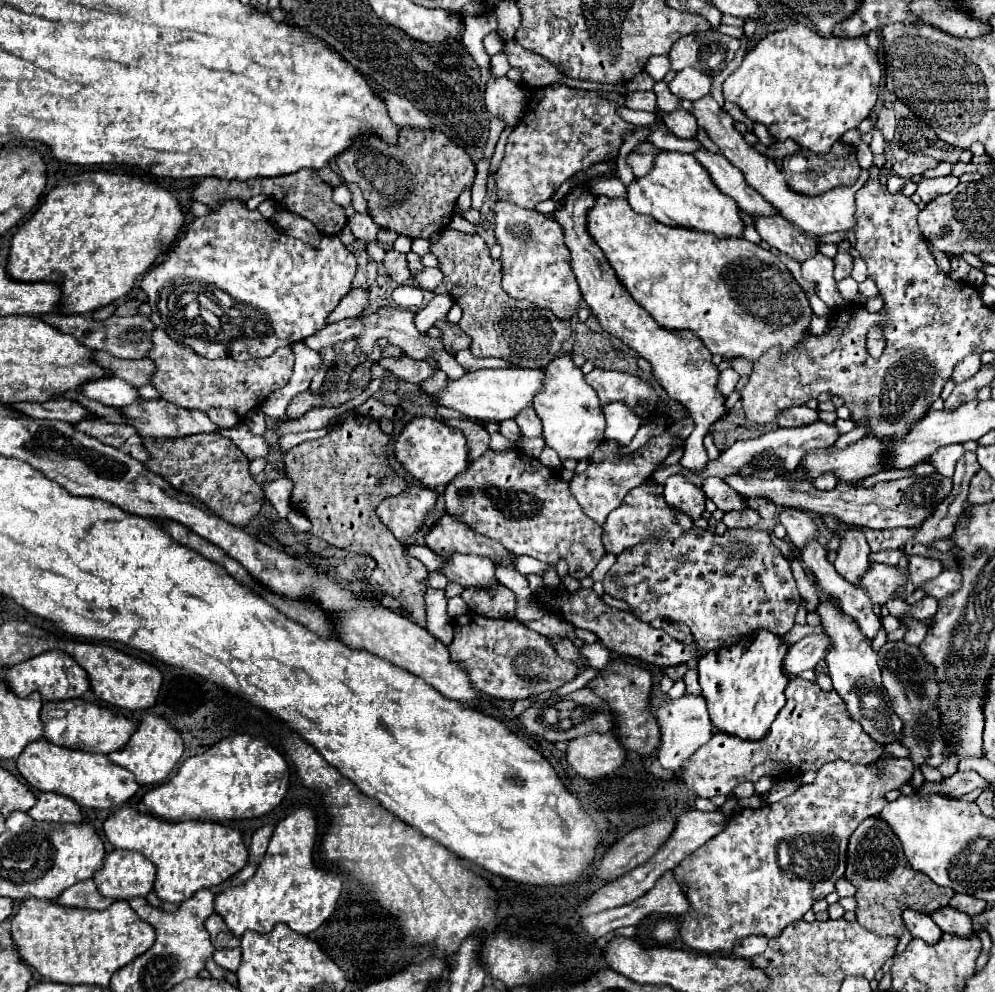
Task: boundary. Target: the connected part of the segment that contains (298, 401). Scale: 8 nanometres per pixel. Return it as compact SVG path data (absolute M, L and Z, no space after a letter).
M306 390L306 392L298 394L298 396L290 402L286 414L288 414L290 418L298 418L298 416L302 416L304 412L308 412L308 410L314 408L314 406L322 406L322 394L312 394L310 390Z

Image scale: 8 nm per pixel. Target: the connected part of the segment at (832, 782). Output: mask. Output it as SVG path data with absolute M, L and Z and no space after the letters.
M888 752L884 758L868 766L834 760L818 770L818 776L812 784L800 786L782 802L766 804L756 810L742 808L730 814L728 826L716 838L710 838L672 870L676 882L686 884L686 896L690 898L692 906L692 910L682 916L680 924L680 936L684 944L698 952L712 954L730 952L736 942L752 934L762 934L768 940L778 938L780 932L788 924L802 918L816 900L822 900L834 892L836 880L842 878L846 870L846 846L850 834L864 818L880 814L888 804L886 792L908 784L912 772L914 764L910 758L896 758Z

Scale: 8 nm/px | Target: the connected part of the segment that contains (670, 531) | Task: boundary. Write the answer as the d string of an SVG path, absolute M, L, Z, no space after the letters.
M644 482L636 488L632 488L622 506L618 506L614 512L608 514L606 522L602 524L602 542L604 542L604 550L610 554L620 554L622 550L642 544L642 542L666 542L666 540L676 540L680 538L684 532L692 530L694 520L688 518L688 514L676 512L672 510L666 502L664 502L664 488L656 486L654 482Z

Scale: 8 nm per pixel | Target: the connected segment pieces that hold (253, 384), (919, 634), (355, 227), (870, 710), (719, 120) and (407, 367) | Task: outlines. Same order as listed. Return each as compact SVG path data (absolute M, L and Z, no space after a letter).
M160 328L154 334L154 350L152 354L148 354L148 358L158 364L156 378L152 380L152 384L164 400L188 410L196 408L206 412L210 420L216 422L216 426L220 428L232 428L234 424L242 422L242 418L252 408L262 406L268 394L286 386L294 364L290 348L280 348L268 358L250 362L236 362L232 358L208 360L196 354L190 346L168 338L168 334Z
M906 618L908 622L908 630L906 630L906 636L904 636L904 642L906 644L914 644L914 646L920 646L926 638L926 632L928 632L928 626L924 626L922 622L914 620L914 618Z
M354 214L352 218L348 218L348 228L362 242L374 242L380 230L368 214Z
M822 602L818 604L816 610L820 614L822 626L826 628L826 634L832 638L832 650L826 656L828 674L832 678L834 690L846 702L850 716L862 724L864 732L868 732L872 740L880 744L898 742L902 722L888 706L888 692L882 686L880 668L876 664L876 650L872 648L870 638L864 638L858 624L852 618L848 618L840 608L836 608L832 602Z
M712 96L702 98L700 102L694 102L692 114L698 118L698 126L702 126L708 132L708 136L716 142L716 146L720 148L720 154L726 156L744 174L748 186L758 190L796 228L800 228L806 234L810 232L814 236L824 236L824 234L830 234L830 232L842 232L842 230L854 228L854 192L864 186L864 182L868 178L866 170L862 170L862 174L860 174L860 178L854 186L832 188L832 190L828 190L824 194L818 194L818 196L798 194L798 192L788 188L786 172L772 158L760 154L754 146L750 146L744 140L744 136L734 128L734 120L730 118L730 114L724 112L722 106L718 106Z
M398 356L398 358L382 358L380 364L390 370L394 376L398 376L404 382L410 384L422 384L424 380L428 380L438 366L432 366L428 360L414 360L408 356Z

